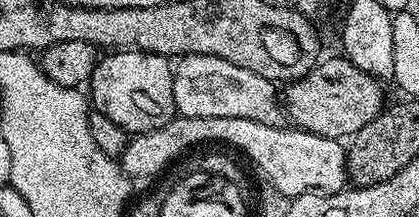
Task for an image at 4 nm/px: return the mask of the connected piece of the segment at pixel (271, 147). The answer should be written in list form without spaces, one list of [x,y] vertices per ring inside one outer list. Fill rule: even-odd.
[[[176,116],[164,128],[153,130],[147,134],[135,134],[127,141],[126,150],[122,153],[120,165],[122,173],[131,179],[150,178],[153,174],[158,174],[162,169],[169,167],[175,160],[183,157],[187,153],[189,146],[204,144],[210,138],[226,138],[228,144],[235,150],[243,150],[252,161],[258,165],[259,175],[276,183],[277,187],[287,192],[291,196],[306,186],[322,185],[337,192],[347,185],[346,150],[343,143],[337,138],[325,138],[316,136],[307,130],[289,128],[285,130],[282,124],[271,124],[268,122],[257,122],[256,120],[244,120],[243,118],[184,118]]]

